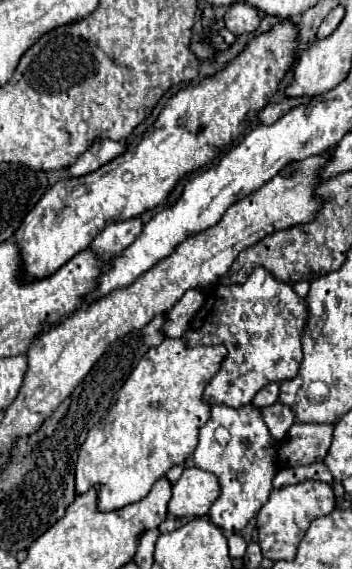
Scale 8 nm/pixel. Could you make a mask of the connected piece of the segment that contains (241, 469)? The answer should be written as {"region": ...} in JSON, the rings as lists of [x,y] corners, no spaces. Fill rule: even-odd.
{"region":[[[253,404],[241,408],[213,406],[211,418],[201,428],[199,444],[193,454],[195,466],[215,474],[221,484],[221,494],[209,510],[209,518],[213,524],[223,528],[225,532],[237,534],[261,510],[261,506],[269,500],[269,492],[273,488],[271,482],[277,474],[275,466],[277,450],[279,442],[269,434],[257,406]]]}

